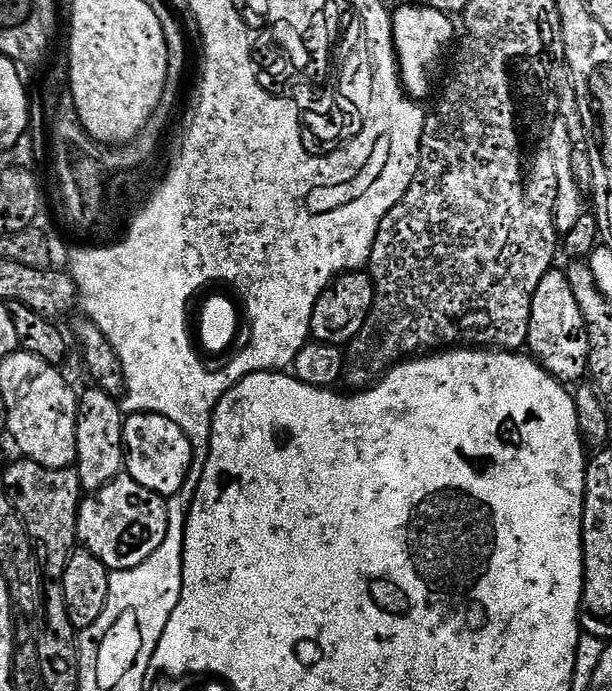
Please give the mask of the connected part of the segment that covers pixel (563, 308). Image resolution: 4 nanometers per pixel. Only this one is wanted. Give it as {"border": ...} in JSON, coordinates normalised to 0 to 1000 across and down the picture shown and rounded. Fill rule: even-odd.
{"border":[[[899,392],[886,402],[886,408],[879,408],[879,420],[873,420],[869,433],[859,504],[876,525],[884,527],[902,546],[923,559],[940,557],[961,544],[961,473],[951,460],[944,431],[938,431],[938,420],[931,420],[926,392]]]}

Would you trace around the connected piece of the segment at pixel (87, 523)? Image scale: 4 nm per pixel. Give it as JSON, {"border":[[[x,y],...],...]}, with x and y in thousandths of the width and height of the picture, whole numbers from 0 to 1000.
{"border":[[[198,686],[158,712],[139,716],[131,725],[127,750],[124,751],[124,773],[129,786],[181,826],[212,825],[258,790],[265,790],[265,779],[271,779],[273,732],[270,719],[255,712],[239,709],[219,692]]]}

